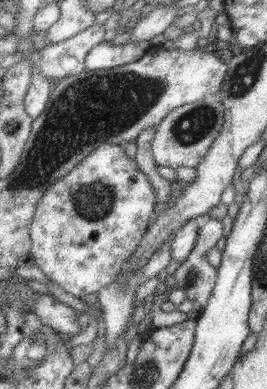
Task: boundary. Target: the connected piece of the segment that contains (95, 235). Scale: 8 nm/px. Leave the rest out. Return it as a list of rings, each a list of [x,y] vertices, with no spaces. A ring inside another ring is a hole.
[[[101,144],[65,176],[55,180],[37,202],[29,229],[31,257],[43,275],[75,298],[82,299],[113,282],[135,248],[138,248],[139,241],[153,218],[155,190],[146,174],[137,170],[135,164],[125,155],[124,146]]]

